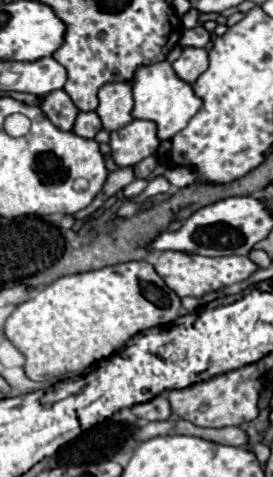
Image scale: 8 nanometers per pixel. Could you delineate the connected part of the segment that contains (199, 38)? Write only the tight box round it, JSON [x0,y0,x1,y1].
[180,24,210,46]

